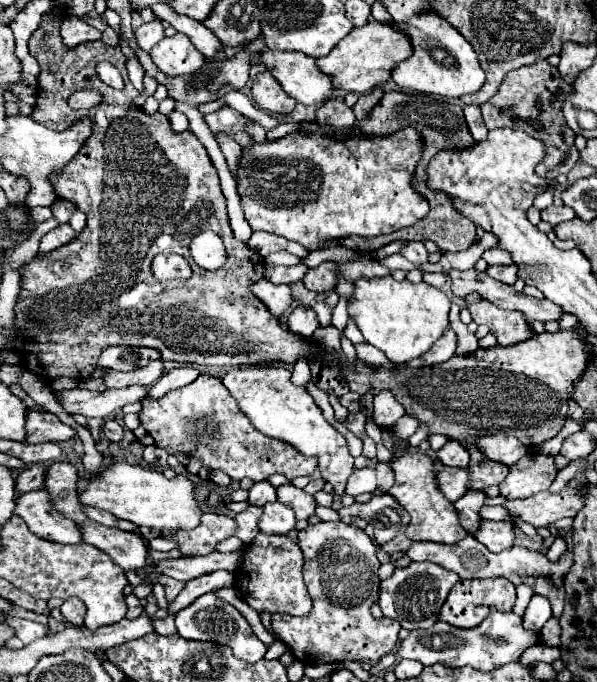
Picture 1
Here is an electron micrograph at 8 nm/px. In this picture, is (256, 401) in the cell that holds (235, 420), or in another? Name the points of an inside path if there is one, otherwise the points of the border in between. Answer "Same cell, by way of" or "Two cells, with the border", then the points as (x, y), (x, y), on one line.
Two cells, with the border (222, 378), (225, 388), (237, 401), (241, 412), (247, 416), (251, 424), (261, 434), (275, 440), (285, 441), (285, 444), (290, 445)

